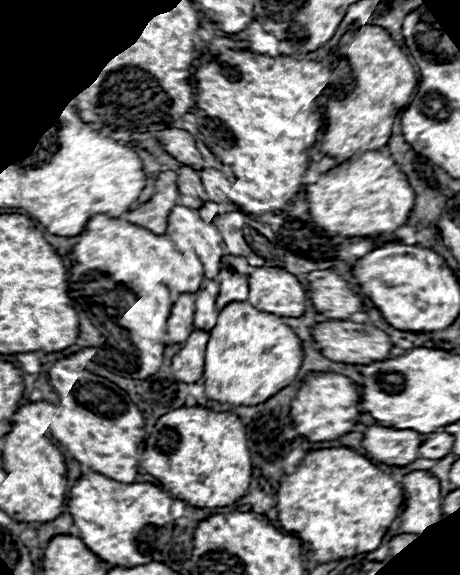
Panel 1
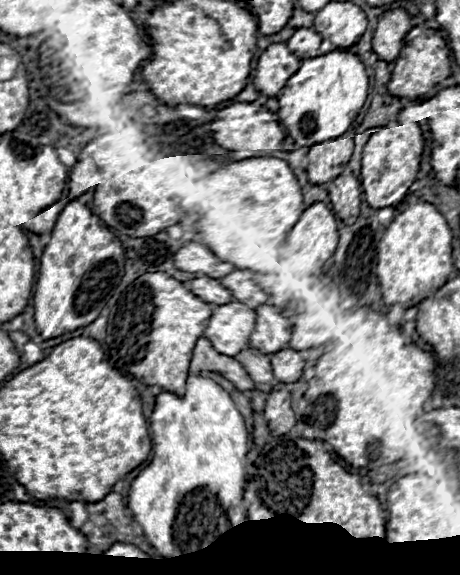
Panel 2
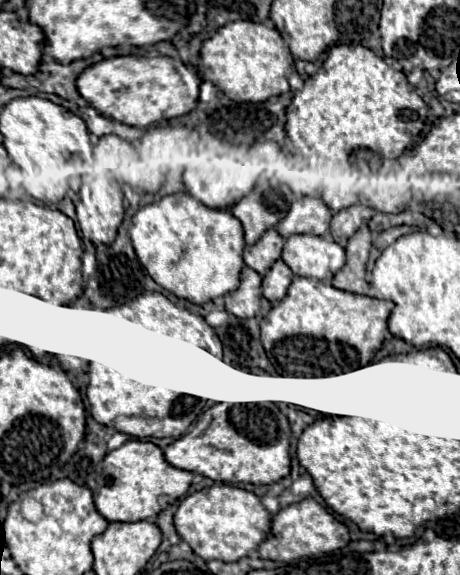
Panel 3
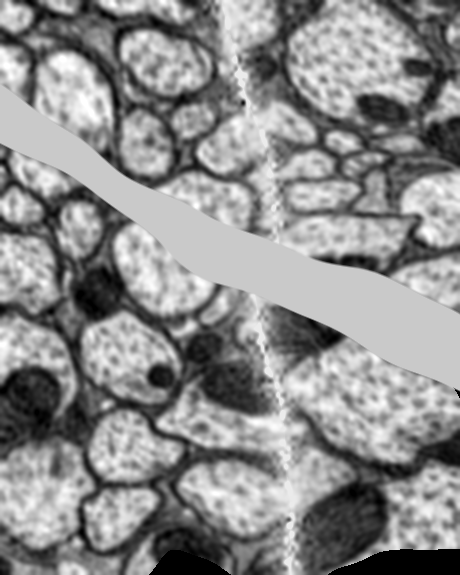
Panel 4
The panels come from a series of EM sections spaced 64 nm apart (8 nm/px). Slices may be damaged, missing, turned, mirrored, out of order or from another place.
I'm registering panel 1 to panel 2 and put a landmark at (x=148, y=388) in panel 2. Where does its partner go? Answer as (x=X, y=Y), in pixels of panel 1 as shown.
(x=69, y=246)

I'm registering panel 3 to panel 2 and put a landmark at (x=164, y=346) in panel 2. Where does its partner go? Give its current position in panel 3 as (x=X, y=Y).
(x=343, y=324)

